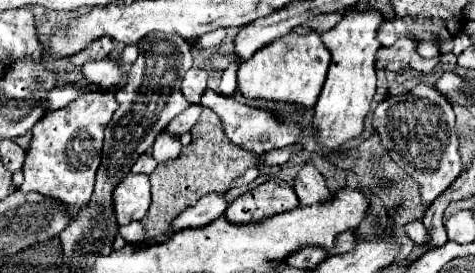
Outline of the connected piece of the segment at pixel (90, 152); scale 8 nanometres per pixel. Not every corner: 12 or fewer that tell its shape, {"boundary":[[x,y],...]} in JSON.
{"boundary":[[91,91],[33,127],[19,189],[67,203],[93,193],[119,103]]}

